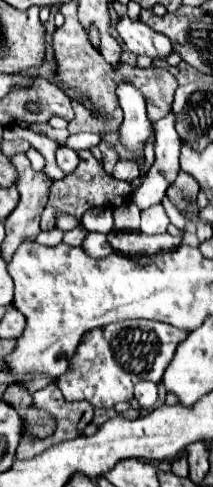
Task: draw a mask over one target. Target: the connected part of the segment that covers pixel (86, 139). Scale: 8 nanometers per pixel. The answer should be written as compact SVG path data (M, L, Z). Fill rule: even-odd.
M78 133L78 135L70 135L66 145L74 147L74 149L90 149L90 147L100 145L100 141L102 141L102 137L96 133Z

